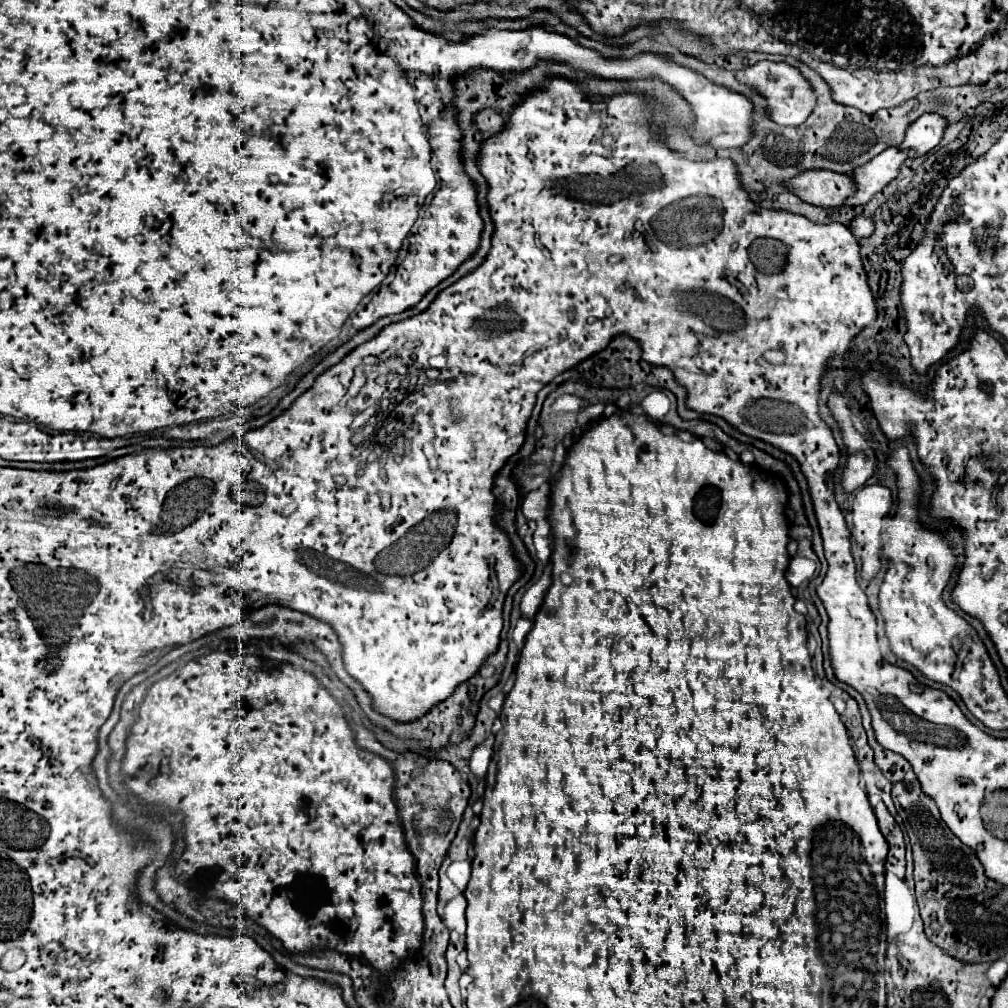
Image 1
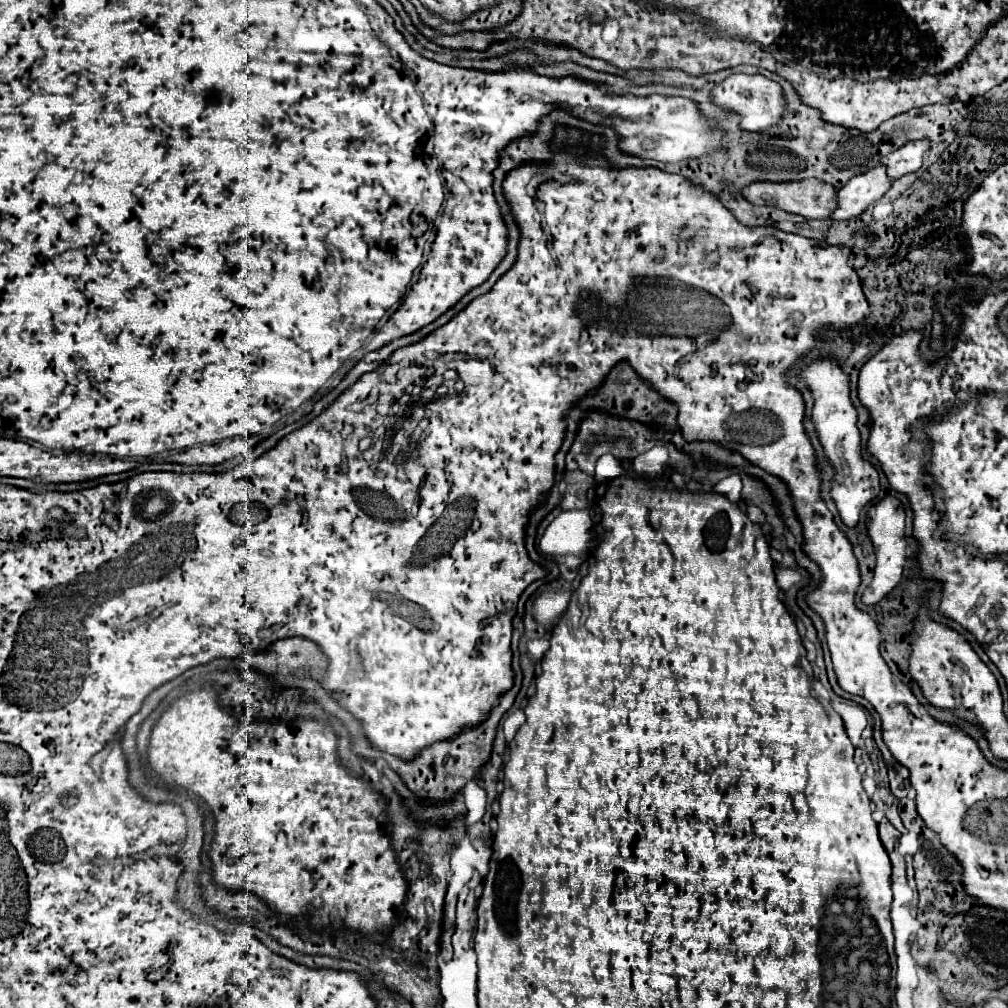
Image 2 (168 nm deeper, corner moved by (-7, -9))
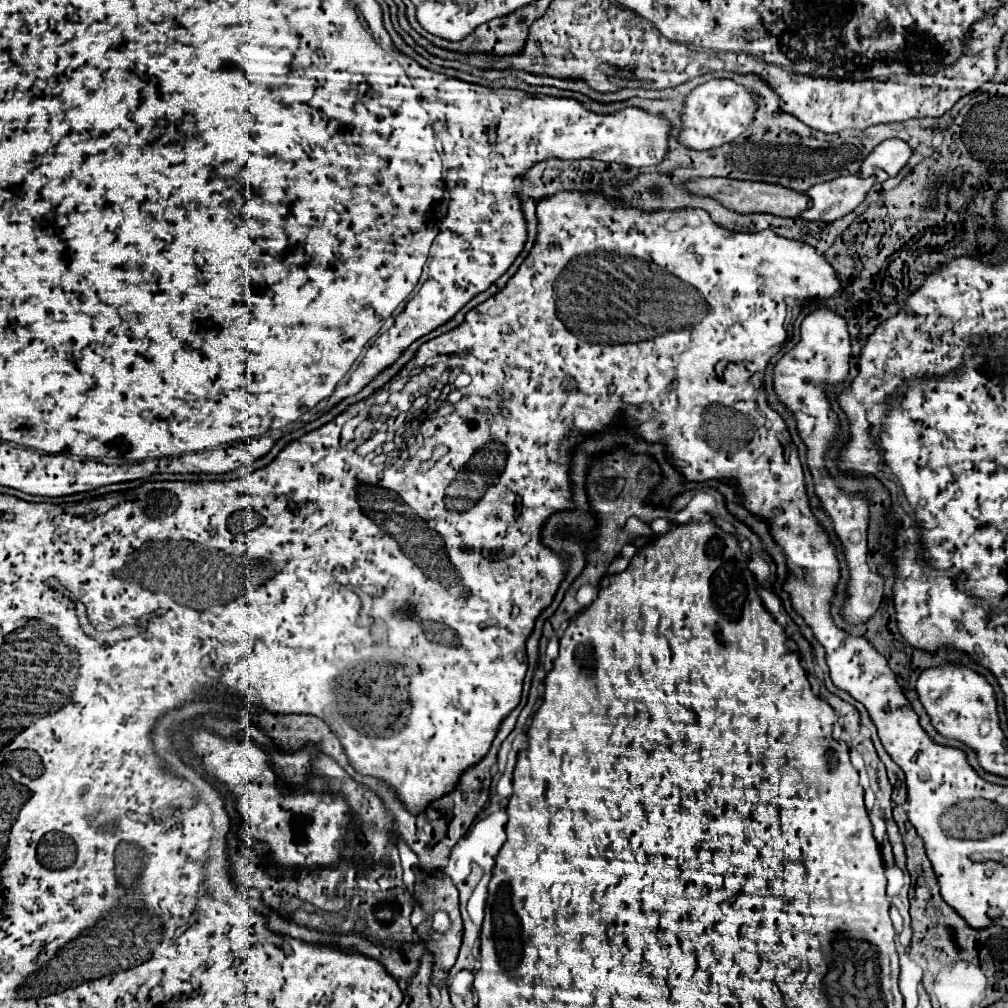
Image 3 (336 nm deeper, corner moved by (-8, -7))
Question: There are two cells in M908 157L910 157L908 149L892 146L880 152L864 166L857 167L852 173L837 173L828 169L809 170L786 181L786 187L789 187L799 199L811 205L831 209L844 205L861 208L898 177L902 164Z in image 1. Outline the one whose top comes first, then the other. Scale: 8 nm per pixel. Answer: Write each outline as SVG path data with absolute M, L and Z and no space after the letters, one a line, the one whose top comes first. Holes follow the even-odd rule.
M892 146L864 166L852 172L857 189L853 197L846 200L845 205L861 208L879 194L885 186L898 177L902 164L910 157L908 149Z
M814 169L792 177L786 187L805 203L823 208L844 206L857 189L852 173L837 173L828 169Z

